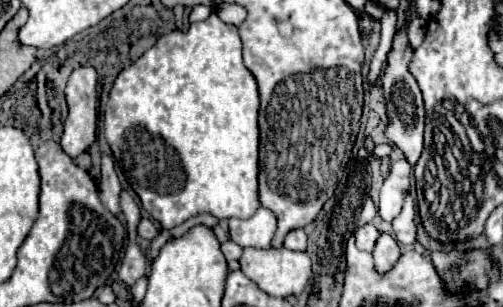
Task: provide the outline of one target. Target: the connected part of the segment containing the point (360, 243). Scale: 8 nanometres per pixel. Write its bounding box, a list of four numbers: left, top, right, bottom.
[356,224,380,252]

